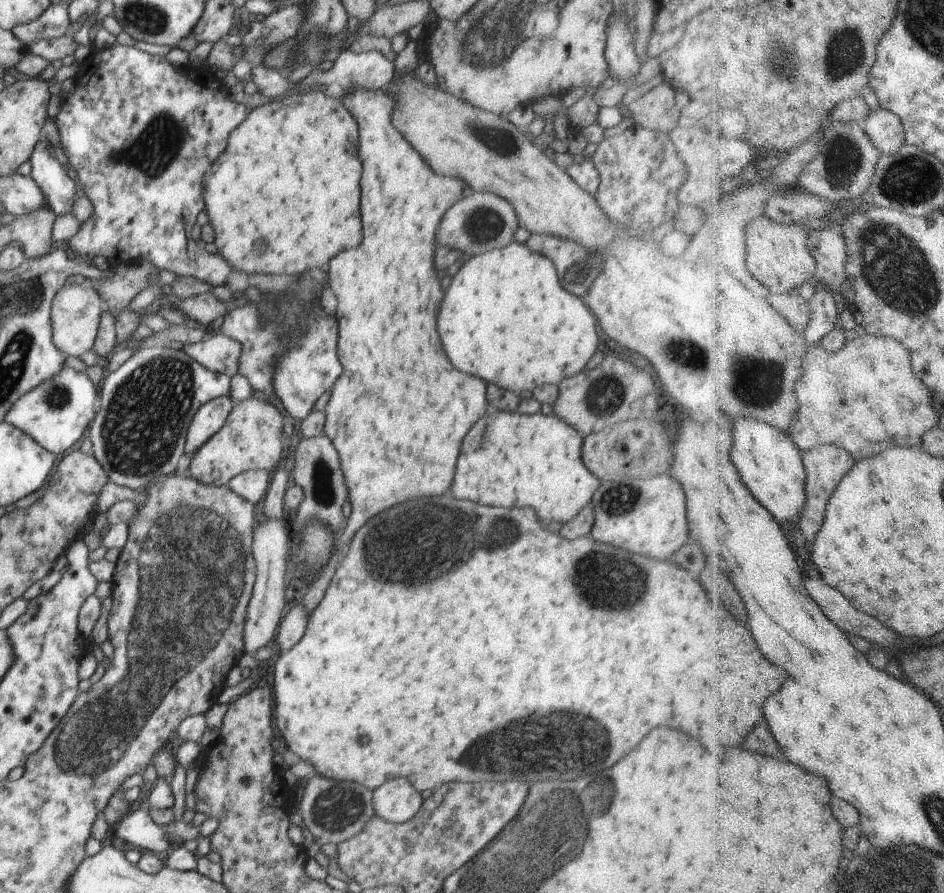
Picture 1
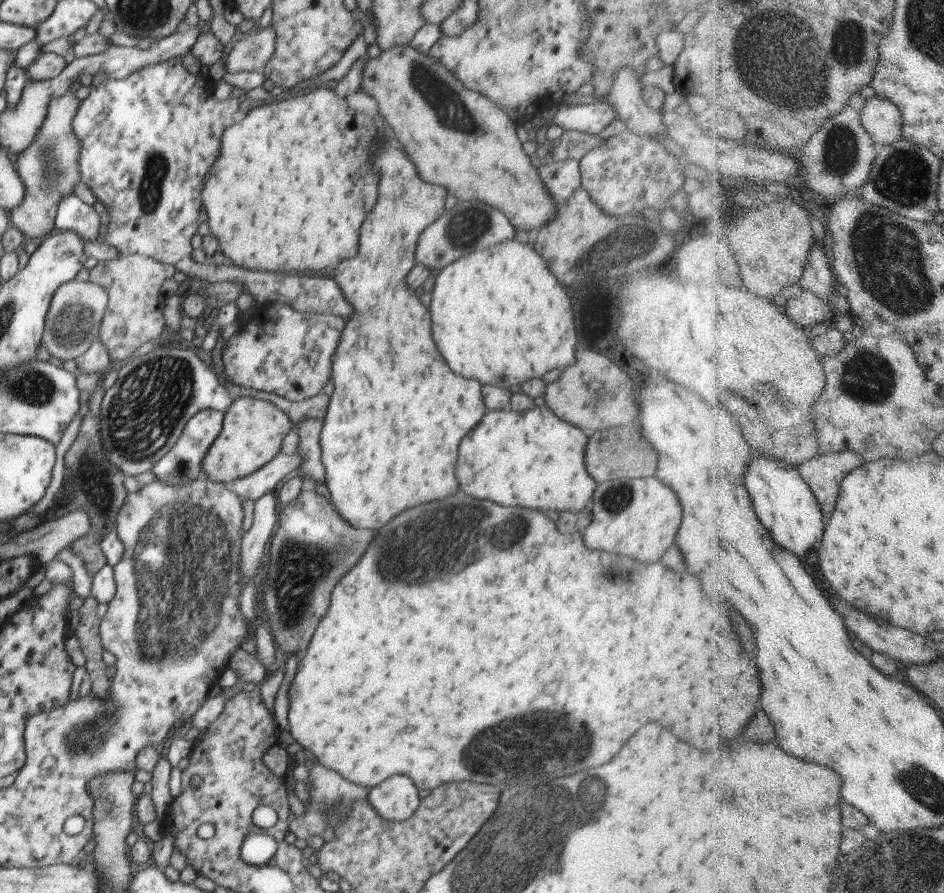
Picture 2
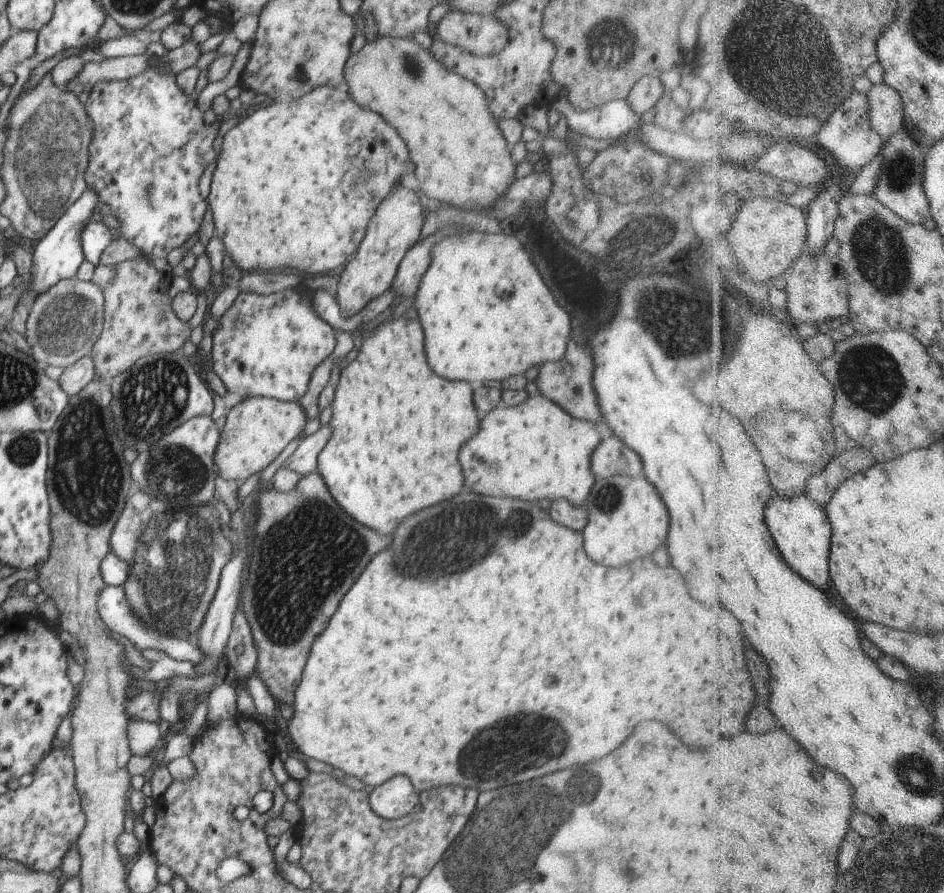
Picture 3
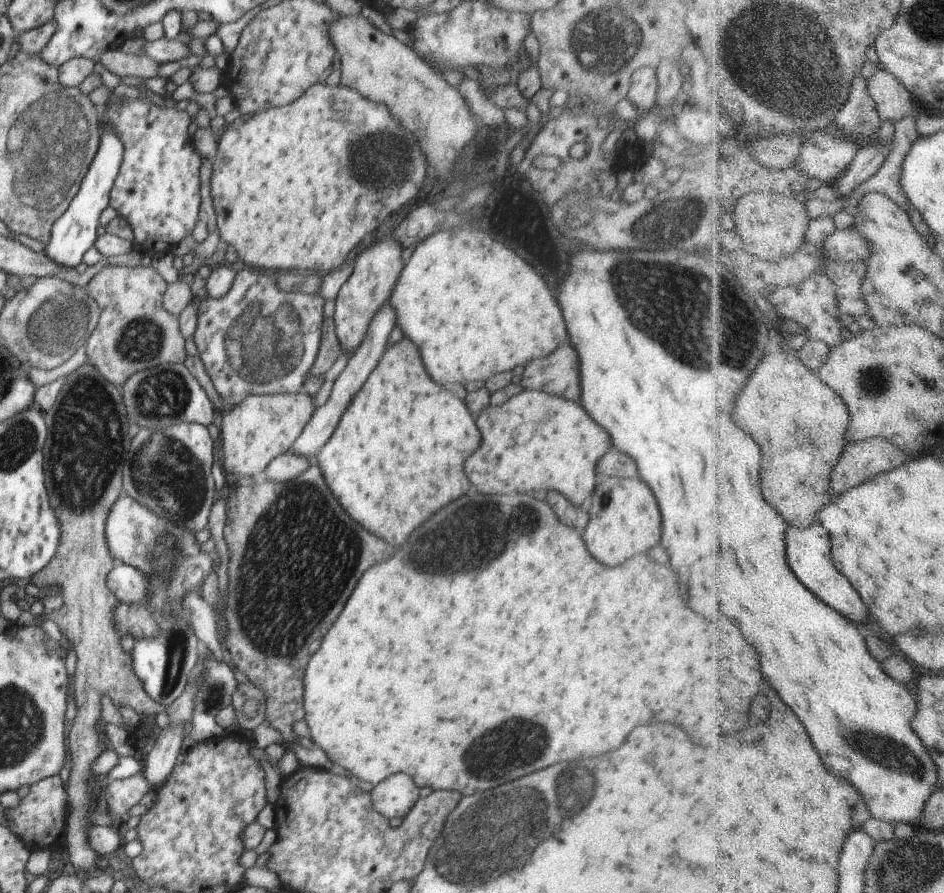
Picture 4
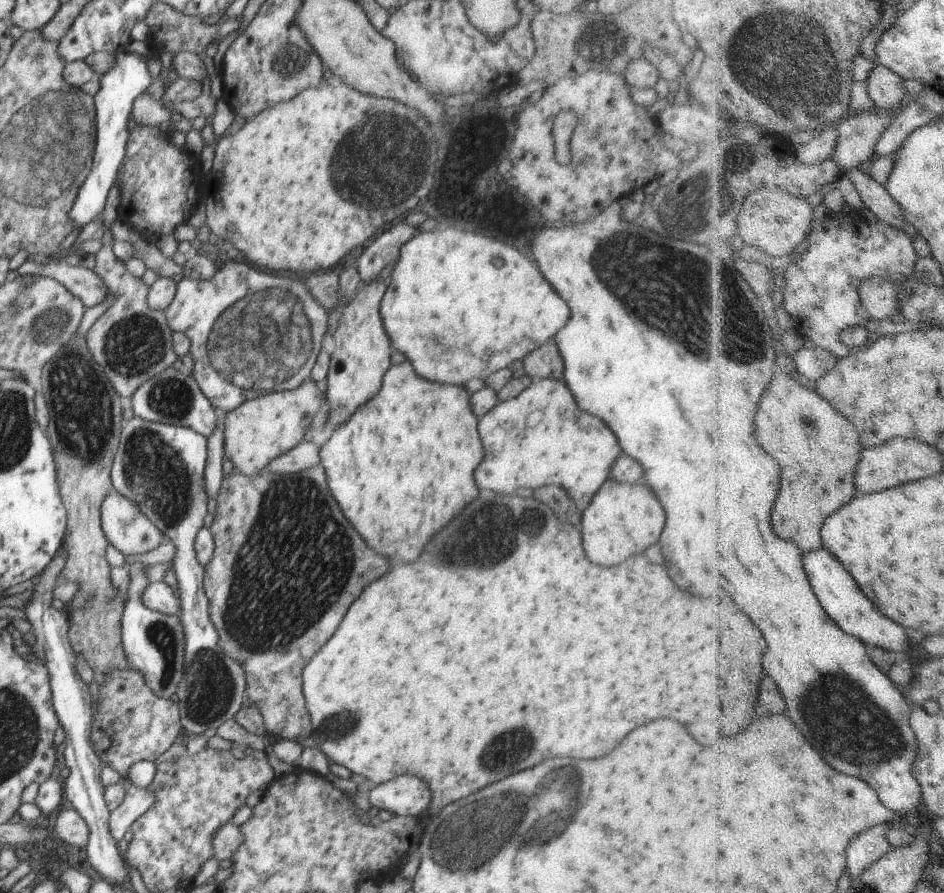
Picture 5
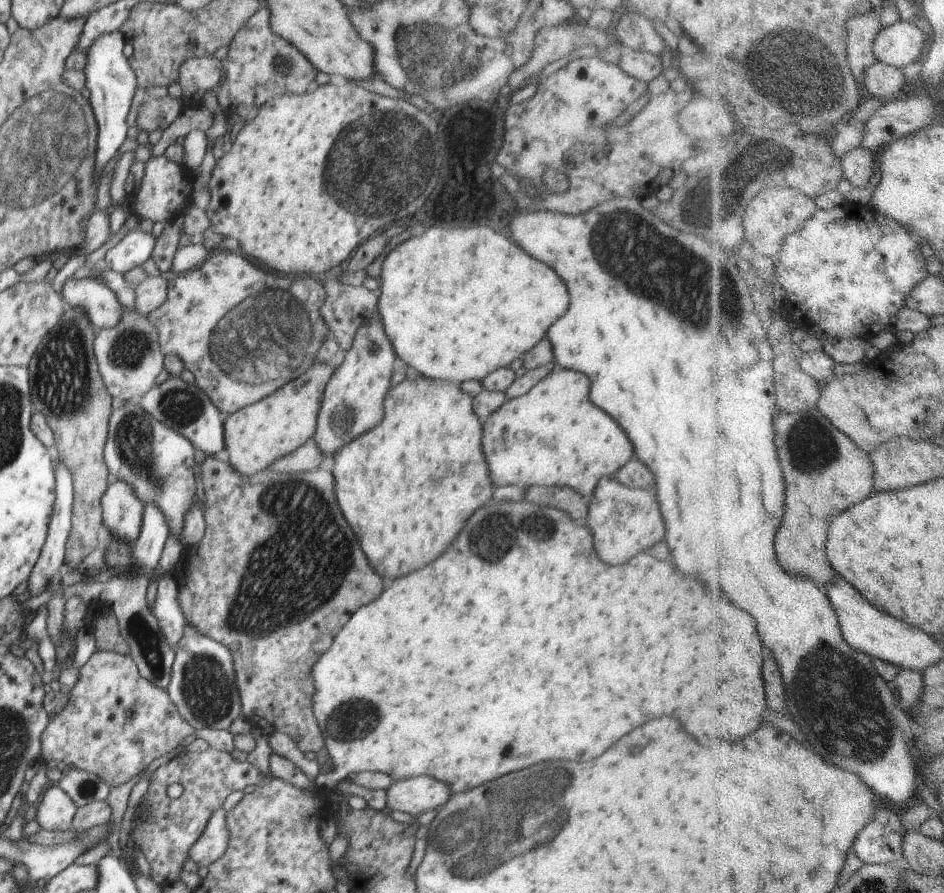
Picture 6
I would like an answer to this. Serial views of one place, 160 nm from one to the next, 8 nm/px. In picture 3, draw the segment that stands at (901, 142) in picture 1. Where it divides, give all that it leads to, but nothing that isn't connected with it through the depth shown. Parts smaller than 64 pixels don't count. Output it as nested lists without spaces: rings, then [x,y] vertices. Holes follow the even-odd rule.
[[[885,80],[869,92],[873,104],[873,125],[886,141],[907,126],[907,110],[902,93]]]

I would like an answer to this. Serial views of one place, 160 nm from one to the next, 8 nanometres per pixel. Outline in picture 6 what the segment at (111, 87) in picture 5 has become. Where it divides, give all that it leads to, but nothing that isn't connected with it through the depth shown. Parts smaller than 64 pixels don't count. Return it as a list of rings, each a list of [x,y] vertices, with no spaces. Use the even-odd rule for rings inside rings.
[[[120,31],[103,34],[100,39],[92,41],[92,44],[84,52],[86,64],[82,71],[85,74],[85,86],[90,91],[89,102],[97,122],[98,134],[95,146],[95,159],[97,172],[95,183],[99,179],[104,166],[119,151],[120,146],[126,140],[128,132],[128,112],[132,107],[132,99],[138,94],[137,78],[129,63],[129,58],[122,53],[126,44],[124,35]]]

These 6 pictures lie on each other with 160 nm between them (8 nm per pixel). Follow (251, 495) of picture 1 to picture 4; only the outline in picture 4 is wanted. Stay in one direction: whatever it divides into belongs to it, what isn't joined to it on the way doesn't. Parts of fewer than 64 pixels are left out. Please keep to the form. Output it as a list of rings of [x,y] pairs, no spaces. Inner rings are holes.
[[[387,297],[387,302],[376,313],[373,321],[367,330],[367,335],[362,344],[357,348],[356,352],[348,359],[347,365],[341,374],[336,379],[330,397],[327,402],[318,407],[310,420],[306,423],[304,430],[299,434],[299,437],[294,442],[291,451],[294,454],[306,457],[309,461],[315,460],[320,449],[328,439],[332,436],[334,430],[338,426],[339,420],[342,418],[344,411],[348,408],[348,404],[352,402],[352,398],[358,394],[358,390],[362,388],[364,380],[368,378],[370,372],[372,372],[379,360],[383,357],[383,353],[386,349],[386,341],[390,332],[395,327],[395,310],[391,307],[391,298]]]

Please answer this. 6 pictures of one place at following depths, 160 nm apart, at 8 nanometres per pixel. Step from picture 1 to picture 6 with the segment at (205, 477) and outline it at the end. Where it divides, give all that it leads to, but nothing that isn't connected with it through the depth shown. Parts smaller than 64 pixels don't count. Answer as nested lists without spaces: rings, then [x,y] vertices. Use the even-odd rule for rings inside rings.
[[[316,360],[306,372],[288,381],[260,402],[224,416],[224,458],[243,475],[253,475],[270,468],[273,462],[312,439],[323,394],[335,370],[334,365]]]

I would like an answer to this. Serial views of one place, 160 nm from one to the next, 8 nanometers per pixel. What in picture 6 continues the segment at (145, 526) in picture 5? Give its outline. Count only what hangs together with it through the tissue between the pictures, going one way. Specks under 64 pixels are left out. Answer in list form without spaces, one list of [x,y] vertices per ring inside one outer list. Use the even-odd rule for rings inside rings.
[[[115,479],[102,495],[103,524],[110,536],[120,539],[128,546],[140,534],[144,504],[138,498],[133,486]]]

